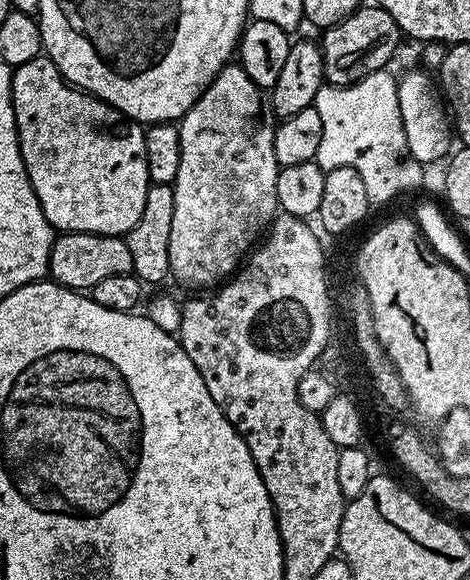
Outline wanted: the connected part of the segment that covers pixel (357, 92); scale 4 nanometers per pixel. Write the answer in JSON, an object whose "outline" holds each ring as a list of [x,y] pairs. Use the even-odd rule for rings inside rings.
{"outline":[[[389,68],[378,69],[364,79],[353,81],[350,85],[322,84],[314,96],[313,108],[320,115],[320,147],[314,160],[321,169],[327,171],[336,167],[352,167],[360,179],[364,179],[364,191],[368,191],[371,206],[378,207],[409,189],[418,189],[422,184],[423,166],[410,157],[408,143],[405,141],[404,123],[401,122],[400,100],[398,98],[397,76],[390,74]]]}

